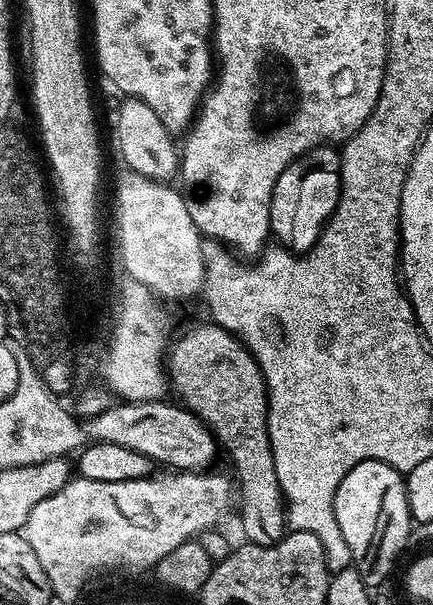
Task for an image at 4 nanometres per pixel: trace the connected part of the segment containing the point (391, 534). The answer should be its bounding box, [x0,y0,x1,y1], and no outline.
[333,461,411,587]

